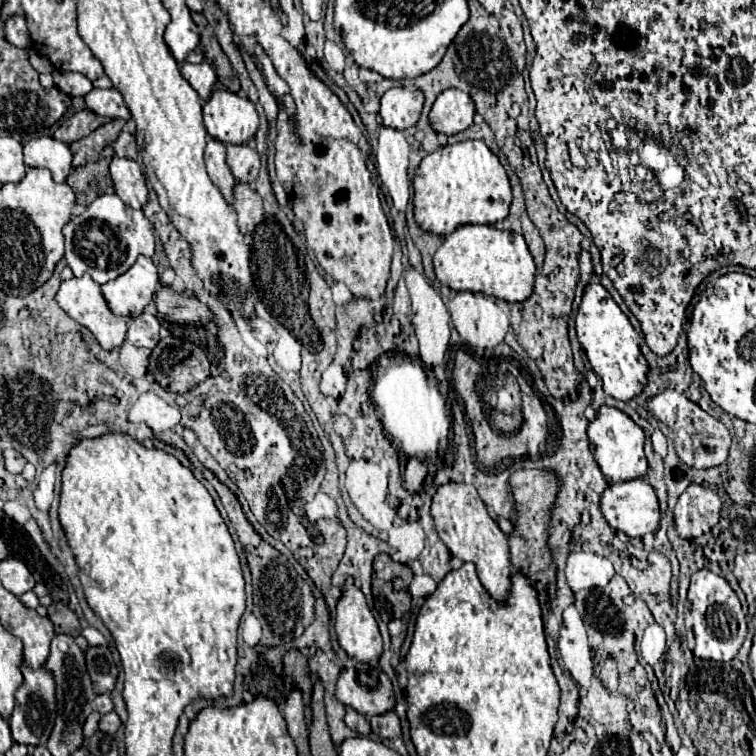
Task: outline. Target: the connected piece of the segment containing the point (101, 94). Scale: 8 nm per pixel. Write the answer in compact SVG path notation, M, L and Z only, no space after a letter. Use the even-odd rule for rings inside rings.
M92 89L84 97L88 109L92 109L100 117L110 117L110 119L130 119L130 111L124 105L122 95L116 89Z

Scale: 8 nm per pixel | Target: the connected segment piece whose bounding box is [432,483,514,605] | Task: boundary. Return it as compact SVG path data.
M448 483L442 485L432 501L432 517L440 539L446 543L450 553L462 561L472 561L476 565L478 577L490 597L504 605L508 601L508 593L512 587L512 561L508 537L502 533L498 523L490 517L486 505L478 497L476 489L466 483Z

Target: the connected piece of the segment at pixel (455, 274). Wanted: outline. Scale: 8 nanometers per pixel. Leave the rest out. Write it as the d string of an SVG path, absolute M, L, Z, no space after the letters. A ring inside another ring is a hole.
M462 225L450 233L434 253L436 279L454 291L484 293L508 303L524 301L532 295L536 265L520 233L500 231L494 225Z

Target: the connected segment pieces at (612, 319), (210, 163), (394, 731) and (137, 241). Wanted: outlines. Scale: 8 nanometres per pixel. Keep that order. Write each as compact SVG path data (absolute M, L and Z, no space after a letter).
M598 281L590 283L584 289L584 295L576 313L576 333L578 333L578 341L582 349L588 355L588 361L594 373L602 379L602 387L606 395L628 403L630 399L642 393L646 385L648 363L640 351L638 333L634 331L624 311L614 303L612 295Z
M208 139L206 151L204 151L204 161L206 161L206 169L208 169L212 183L220 189L220 193L224 195L228 205L232 205L232 189L234 189L236 181L226 165L226 147L220 141Z
M388 711L382 715L370 717L370 725L372 725L372 731L382 739L394 739L394 737L400 737L400 733L402 733L396 711Z
M118 195L98 197L80 215L72 217L68 225L62 229L62 233L66 239L64 259L72 269L74 277L82 277L84 273L88 273L100 285L126 273L140 255L144 257L154 255L152 223L144 217L142 211L124 205Z

